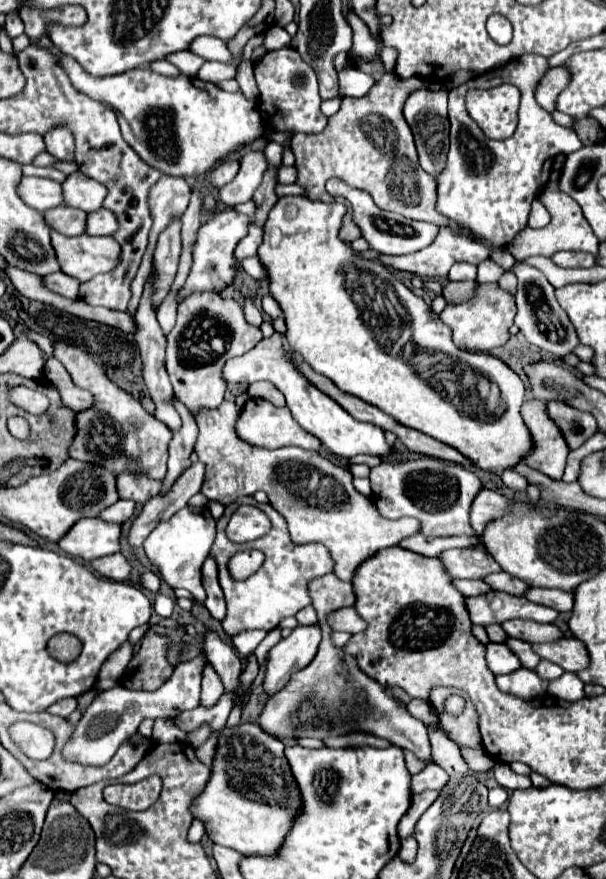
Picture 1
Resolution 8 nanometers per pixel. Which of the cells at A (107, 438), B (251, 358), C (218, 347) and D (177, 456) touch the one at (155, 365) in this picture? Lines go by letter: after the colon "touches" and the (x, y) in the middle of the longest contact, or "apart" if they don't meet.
A: touches (163, 422)
B: apart
C: touches (166, 368)
D: touches (179, 414)

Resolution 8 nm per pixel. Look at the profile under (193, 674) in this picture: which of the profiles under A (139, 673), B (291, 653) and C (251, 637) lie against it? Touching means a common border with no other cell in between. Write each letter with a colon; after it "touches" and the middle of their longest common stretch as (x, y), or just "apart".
A: touches (148, 690)
B: apart
C: apart

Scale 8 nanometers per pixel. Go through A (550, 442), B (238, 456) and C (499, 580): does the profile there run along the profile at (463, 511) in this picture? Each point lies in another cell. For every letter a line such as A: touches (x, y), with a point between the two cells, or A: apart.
A: apart
B: touches (394, 519)
C: apart

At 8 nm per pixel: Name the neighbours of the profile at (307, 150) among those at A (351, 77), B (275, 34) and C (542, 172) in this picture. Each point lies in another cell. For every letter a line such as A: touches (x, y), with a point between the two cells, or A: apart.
A: touches (361, 95)
B: apart
C: touches (435, 202)

